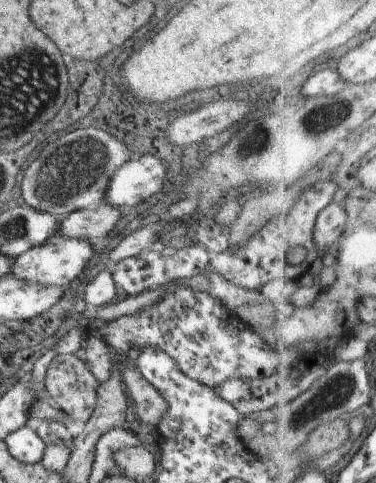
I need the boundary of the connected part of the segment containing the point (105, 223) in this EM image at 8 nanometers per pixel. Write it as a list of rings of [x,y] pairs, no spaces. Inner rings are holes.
[[[101,203],[93,210],[75,210],[60,223],[59,234],[73,239],[103,239],[122,218],[117,206]]]

